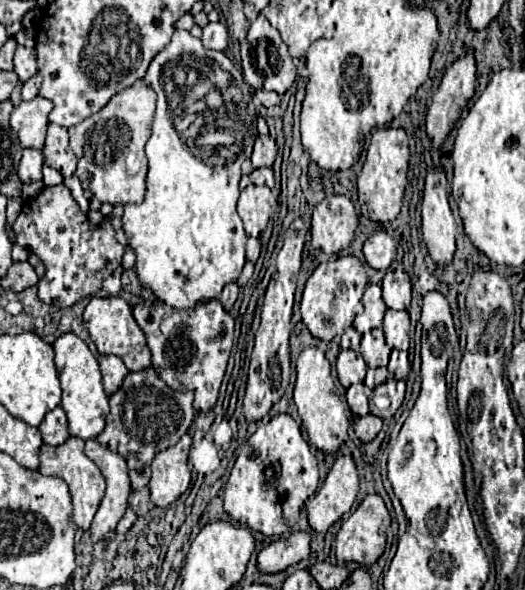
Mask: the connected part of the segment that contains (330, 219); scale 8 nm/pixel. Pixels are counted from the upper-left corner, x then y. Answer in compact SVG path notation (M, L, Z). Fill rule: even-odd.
M326 196L312 212L310 242L326 254L338 254L356 238L358 216L354 204L346 196Z

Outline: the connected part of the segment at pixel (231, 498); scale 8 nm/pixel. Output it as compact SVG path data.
M278 414L248 438L246 452L236 458L224 486L224 510L232 520L252 530L282 536L298 522L300 510L308 496L316 492L316 486L318 462L304 442L298 422L288 414Z

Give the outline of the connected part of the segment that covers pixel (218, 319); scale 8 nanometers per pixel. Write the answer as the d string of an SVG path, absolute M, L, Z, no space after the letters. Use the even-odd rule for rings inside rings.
M210 300L208 304L192 310L168 308L162 302L156 302L152 308L138 304L132 312L146 336L146 344L152 352L152 368L156 370L158 378L162 378L172 390L190 390L194 394L194 408L198 412L208 412L214 408L234 344L234 318L218 300ZM182 322L188 324L186 332L180 332L178 328Z

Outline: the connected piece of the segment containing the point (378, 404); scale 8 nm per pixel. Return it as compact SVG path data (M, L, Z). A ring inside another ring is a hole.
M386 380L384 384L376 386L370 398L370 414L380 418L392 418L394 412L402 406L405 390L404 380Z

